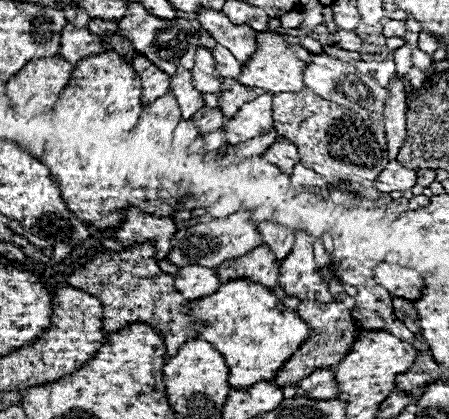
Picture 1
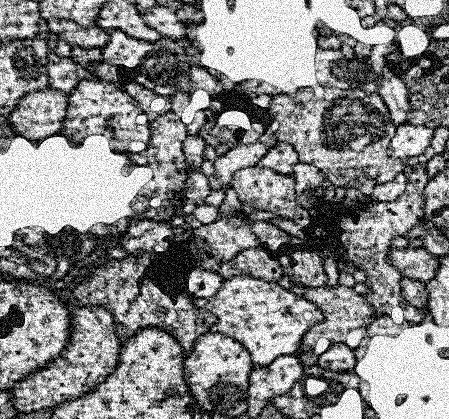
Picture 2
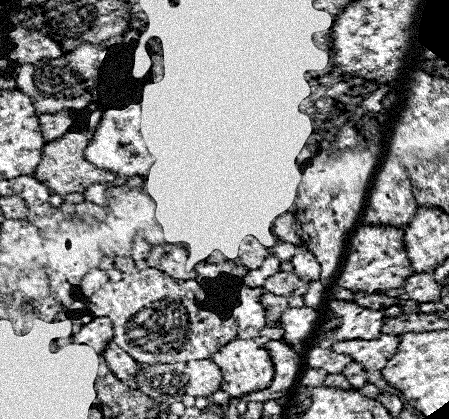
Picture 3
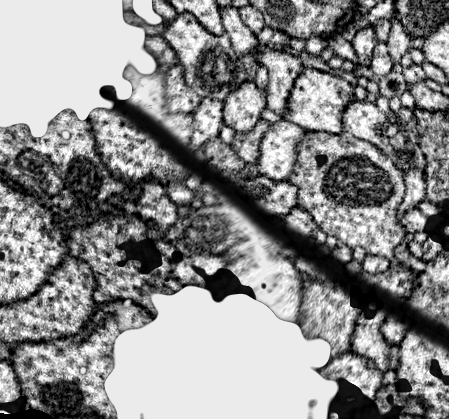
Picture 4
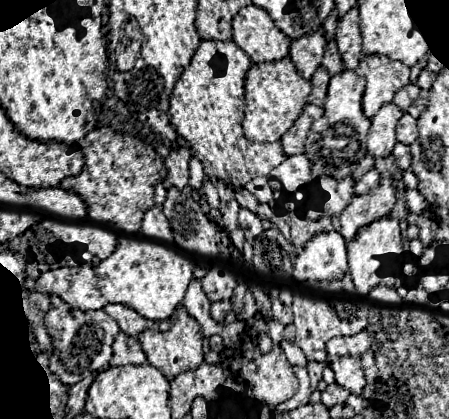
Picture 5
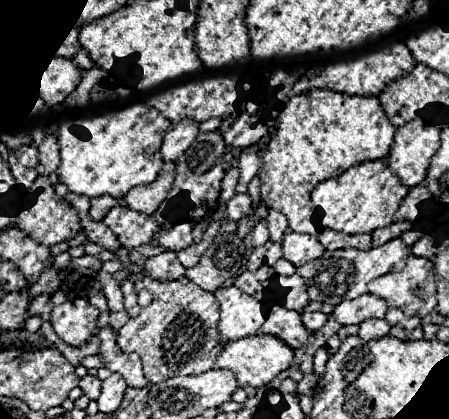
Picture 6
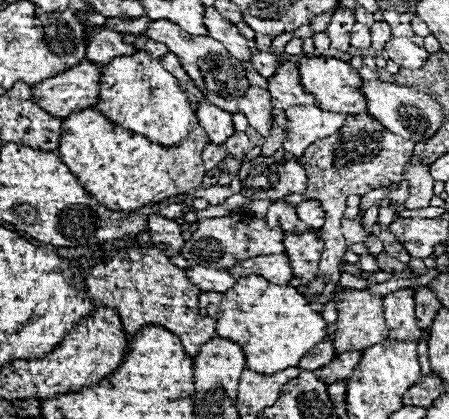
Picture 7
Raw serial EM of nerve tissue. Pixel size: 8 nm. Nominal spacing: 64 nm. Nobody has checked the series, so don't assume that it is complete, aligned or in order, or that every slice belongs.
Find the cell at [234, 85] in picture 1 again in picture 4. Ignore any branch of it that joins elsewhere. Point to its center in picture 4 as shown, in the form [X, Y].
[247, 145]

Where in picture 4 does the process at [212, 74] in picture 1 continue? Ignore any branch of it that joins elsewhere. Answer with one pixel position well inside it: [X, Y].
[244, 108]

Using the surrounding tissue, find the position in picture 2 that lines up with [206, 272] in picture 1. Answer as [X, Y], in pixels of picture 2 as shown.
[200, 274]

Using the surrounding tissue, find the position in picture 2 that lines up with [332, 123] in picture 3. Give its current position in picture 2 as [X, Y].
[103, 259]

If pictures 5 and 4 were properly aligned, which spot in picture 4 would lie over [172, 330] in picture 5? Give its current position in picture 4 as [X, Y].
[321, 317]

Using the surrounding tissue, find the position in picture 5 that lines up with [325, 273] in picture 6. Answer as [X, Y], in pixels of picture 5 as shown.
[325, 160]

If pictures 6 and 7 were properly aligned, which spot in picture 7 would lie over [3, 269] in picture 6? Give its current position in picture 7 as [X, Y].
[420, 320]

